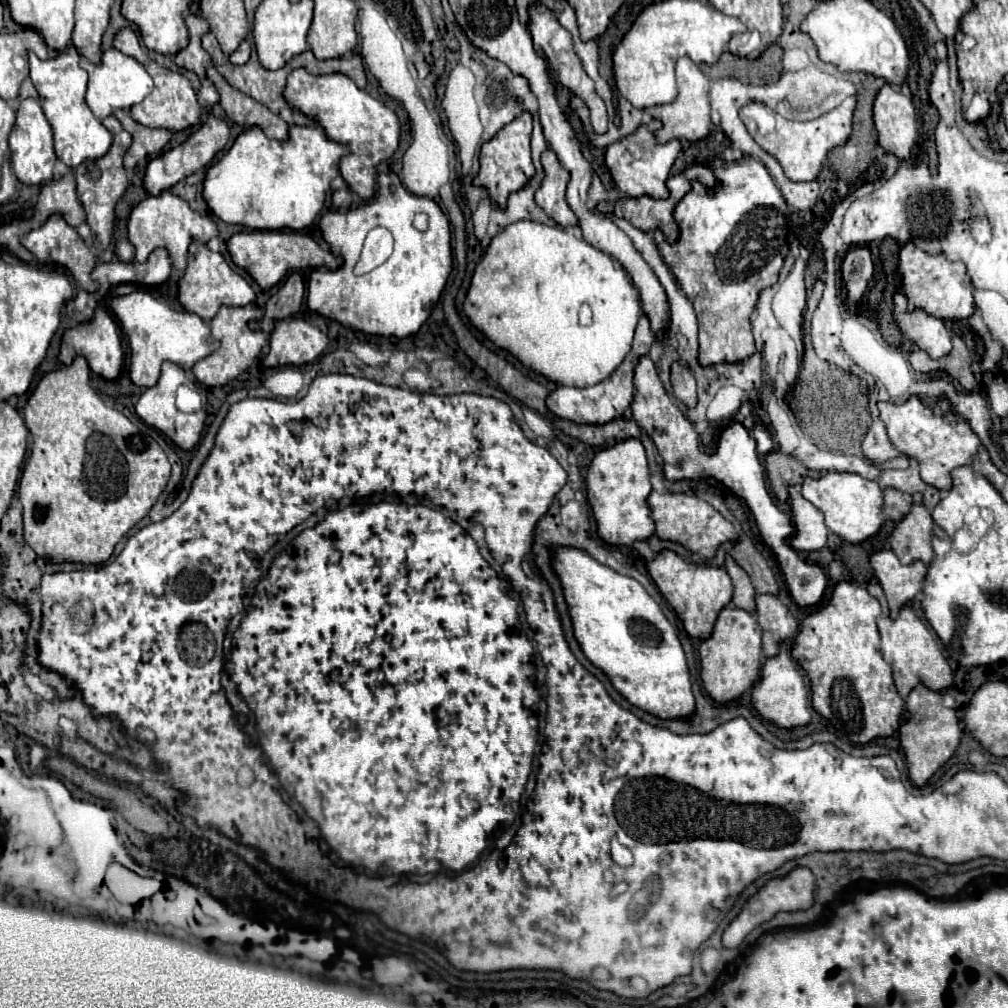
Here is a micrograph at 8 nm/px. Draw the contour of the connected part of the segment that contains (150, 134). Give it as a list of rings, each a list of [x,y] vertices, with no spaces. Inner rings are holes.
[[[114,111],[114,117],[126,127],[126,131],[130,131],[132,135],[132,145],[124,155],[124,163],[126,169],[134,169],[136,163],[144,157],[156,155],[162,151],[162,147],[170,141],[172,133],[168,129],[152,129],[152,127],[144,127],[140,123],[136,123],[128,111]]]

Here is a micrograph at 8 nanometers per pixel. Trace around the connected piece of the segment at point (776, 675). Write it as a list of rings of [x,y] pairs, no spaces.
[[[780,651],[776,657],[764,661],[760,669],[760,679],[752,685],[752,705],[764,719],[774,721],[778,727],[798,727],[810,721],[804,677],[788,651]]]

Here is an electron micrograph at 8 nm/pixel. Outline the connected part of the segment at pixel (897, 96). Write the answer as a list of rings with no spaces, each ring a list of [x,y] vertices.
[[[884,85],[874,101],[874,125],[878,131],[878,143],[894,153],[898,159],[910,159],[912,147],[918,141],[918,129],[914,119],[914,105],[910,97]]]

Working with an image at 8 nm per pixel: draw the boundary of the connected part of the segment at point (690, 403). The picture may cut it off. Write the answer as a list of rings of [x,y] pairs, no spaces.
[[[672,363],[670,367],[670,381],[676,399],[680,399],[688,409],[696,405],[696,381],[690,369],[682,369],[678,363]]]

